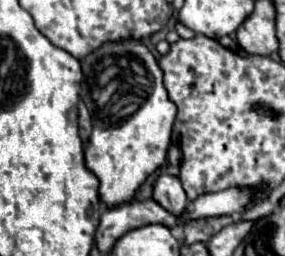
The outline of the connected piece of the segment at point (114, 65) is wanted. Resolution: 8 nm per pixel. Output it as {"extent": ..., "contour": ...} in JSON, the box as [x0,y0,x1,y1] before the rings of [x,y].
{"extent":[81,41,177,207],"contour":[[[117,41],[105,43],[83,61],[83,83],[81,99],[85,101],[93,131],[85,145],[85,165],[99,179],[99,197],[107,207],[119,207],[135,201],[135,193],[167,159],[167,149],[171,143],[171,129],[175,121],[177,107],[169,101],[163,87],[163,71],[159,69],[155,57],[141,41]]]}

